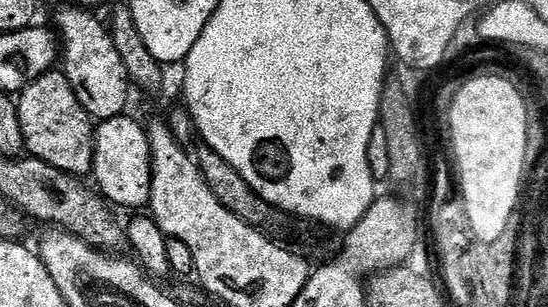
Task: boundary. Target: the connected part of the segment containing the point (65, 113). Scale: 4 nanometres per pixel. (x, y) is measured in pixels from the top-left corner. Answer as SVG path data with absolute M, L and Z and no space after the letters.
M51 70L23 89L16 102L27 153L79 178L93 171L94 120L76 97L63 71Z

